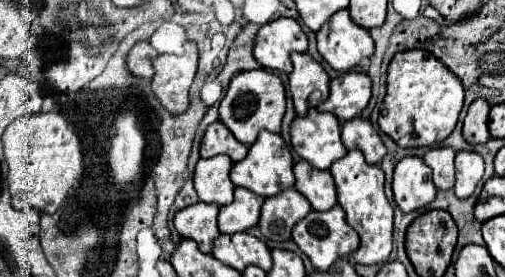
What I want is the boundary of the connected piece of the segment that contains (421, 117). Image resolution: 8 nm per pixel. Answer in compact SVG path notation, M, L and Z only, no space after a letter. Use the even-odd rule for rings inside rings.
M411 49L397 53L389 63L387 95L379 115L379 127L399 147L431 147L451 135L463 109L461 81L431 53Z

